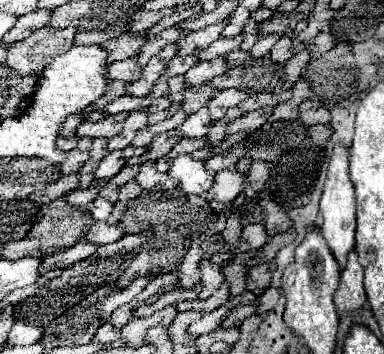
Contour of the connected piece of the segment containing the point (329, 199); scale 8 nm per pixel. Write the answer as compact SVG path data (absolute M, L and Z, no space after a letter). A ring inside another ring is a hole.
M342 146L334 148L334 156L330 162L330 172L328 172L328 180L324 184L324 192L322 192L322 200L320 200L320 218L322 218L322 226L320 232L328 244L328 248L332 250L340 270L344 270L348 254L354 248L354 234L356 234L356 202L354 202L354 186L350 182L348 176L348 150Z

